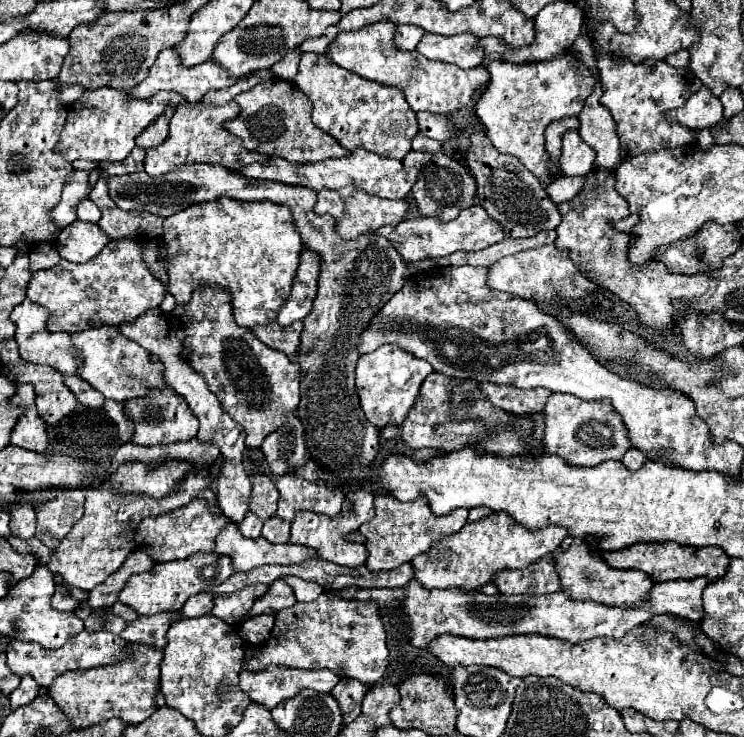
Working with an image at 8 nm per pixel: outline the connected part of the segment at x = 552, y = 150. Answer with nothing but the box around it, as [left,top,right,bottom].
[544,117,580,163]

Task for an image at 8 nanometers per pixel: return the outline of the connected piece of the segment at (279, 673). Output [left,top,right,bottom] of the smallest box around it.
[240,665,340,709]

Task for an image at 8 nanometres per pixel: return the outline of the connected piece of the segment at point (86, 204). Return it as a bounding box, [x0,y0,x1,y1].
[78,199,102,223]

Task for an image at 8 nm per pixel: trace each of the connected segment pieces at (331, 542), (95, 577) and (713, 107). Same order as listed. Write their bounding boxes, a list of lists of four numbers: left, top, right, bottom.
[[290,487,374,567],[48,471,210,591],[666,87,724,129]]

